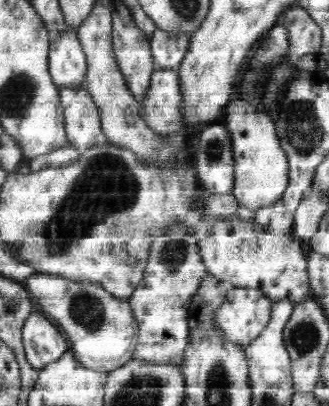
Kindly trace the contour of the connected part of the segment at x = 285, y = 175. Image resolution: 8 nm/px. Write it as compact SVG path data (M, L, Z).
M232 99L221 119L233 146L235 181L232 194L239 208L251 211L270 208L270 205L280 201L290 181L289 157L282 149L277 126L274 125L274 119L260 109L262 108L254 102Z

